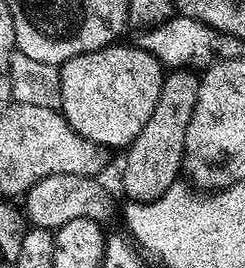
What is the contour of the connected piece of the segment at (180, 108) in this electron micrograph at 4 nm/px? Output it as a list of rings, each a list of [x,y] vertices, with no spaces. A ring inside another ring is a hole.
[[[173,69],[166,74],[165,84],[161,86],[161,97],[147,125],[135,137],[135,141],[130,143],[124,152],[125,164],[121,167],[121,187],[130,196],[128,197],[135,203],[153,203],[172,183],[178,182],[179,176],[183,171],[183,156],[185,153],[185,126],[189,123],[189,113],[195,109],[195,101],[199,97],[199,87],[201,81],[198,72],[193,69]]]

